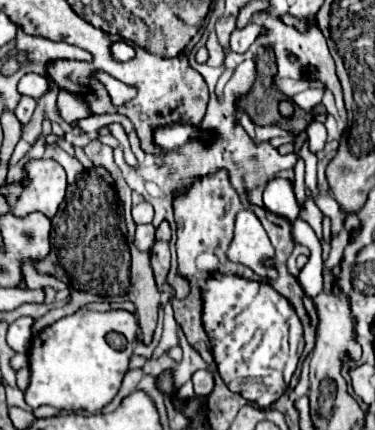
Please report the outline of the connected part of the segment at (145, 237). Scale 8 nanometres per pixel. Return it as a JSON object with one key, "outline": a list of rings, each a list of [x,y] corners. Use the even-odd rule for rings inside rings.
{"outline":[[[140,224],[138,228],[136,228],[136,246],[140,248],[140,250],[150,250],[152,248],[152,244],[154,244],[154,234],[156,234],[156,228],[154,228],[154,224]]]}

